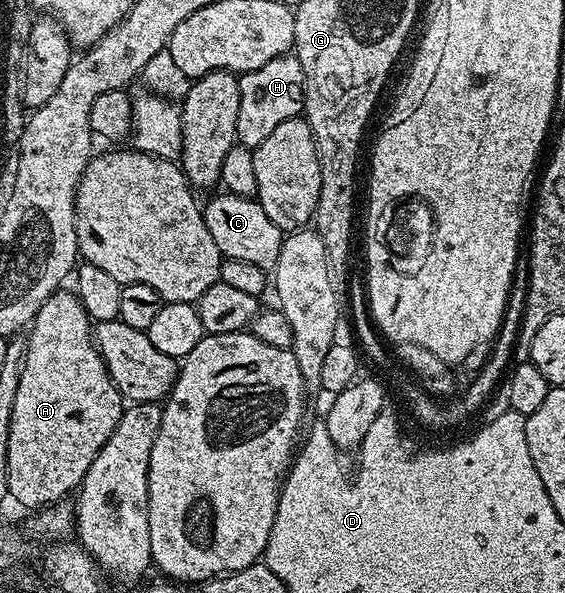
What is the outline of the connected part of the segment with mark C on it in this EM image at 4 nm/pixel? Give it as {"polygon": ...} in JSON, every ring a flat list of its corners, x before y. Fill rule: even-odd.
{"polygon":[[219,194,214,196,208,204,205,202,202,210,206,229,210,229,210,237,214,237,214,245,218,245,221,256,224,259,254,261,254,265,258,265,263,271,271,272,275,268,278,253,284,244,285,232,280,231,278,225,274,225,274,221,270,221,270,217,266,217,262,205,256,202,255,198,243,199,240,195]]}

